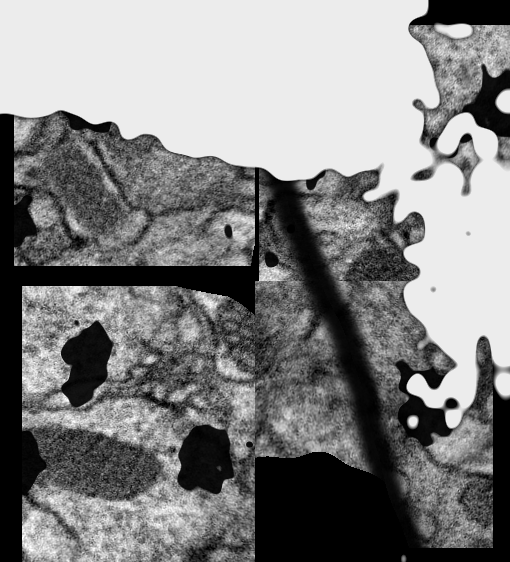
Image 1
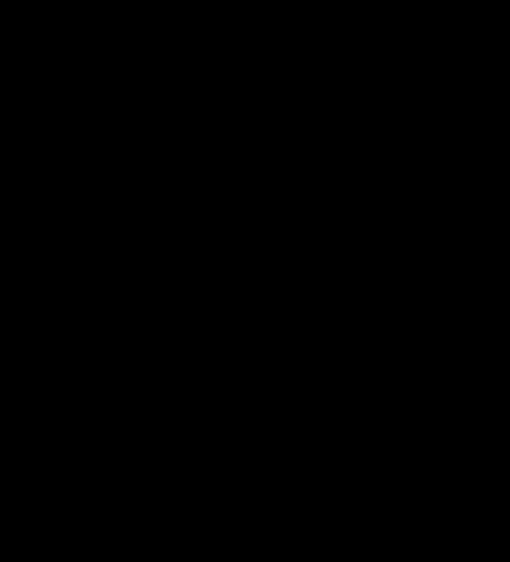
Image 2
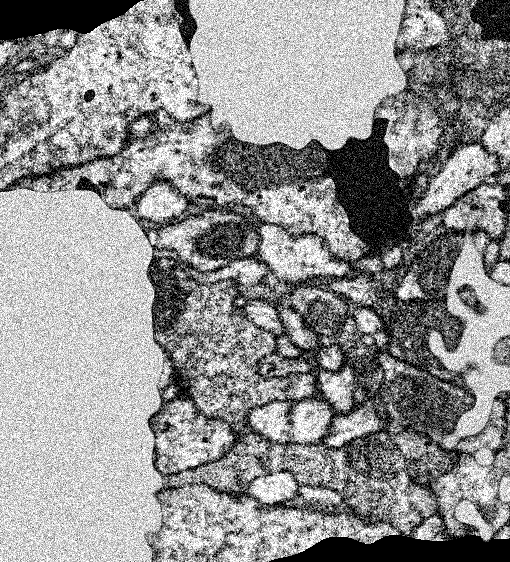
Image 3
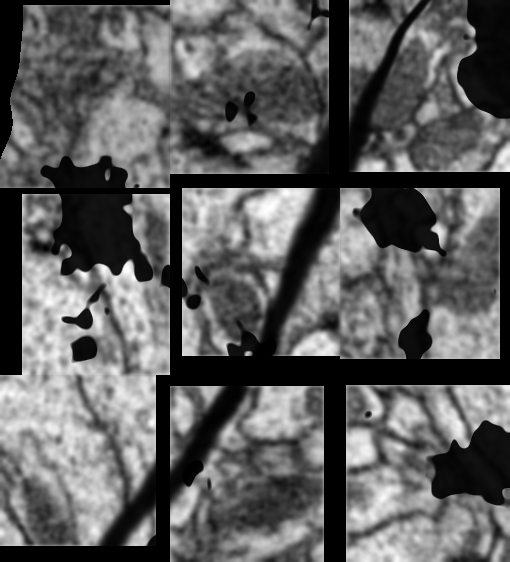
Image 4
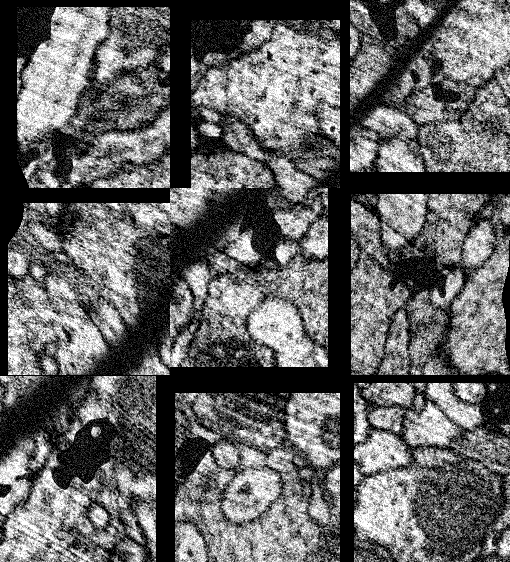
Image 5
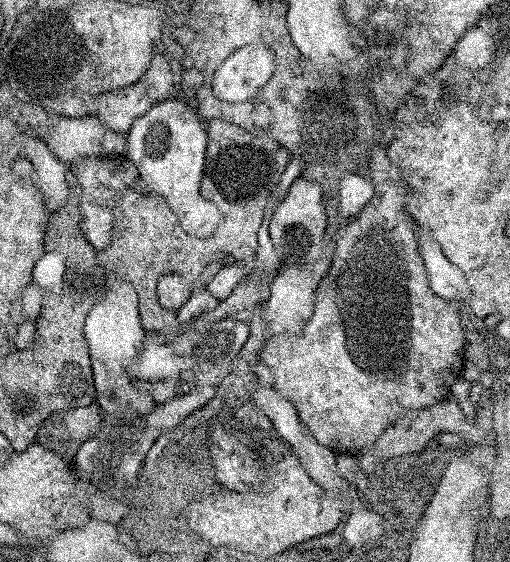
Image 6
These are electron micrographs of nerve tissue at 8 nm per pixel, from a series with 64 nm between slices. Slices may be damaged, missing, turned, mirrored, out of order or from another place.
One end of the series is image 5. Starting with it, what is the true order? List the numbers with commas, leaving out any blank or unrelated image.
5, 6, 1, 3, 4

